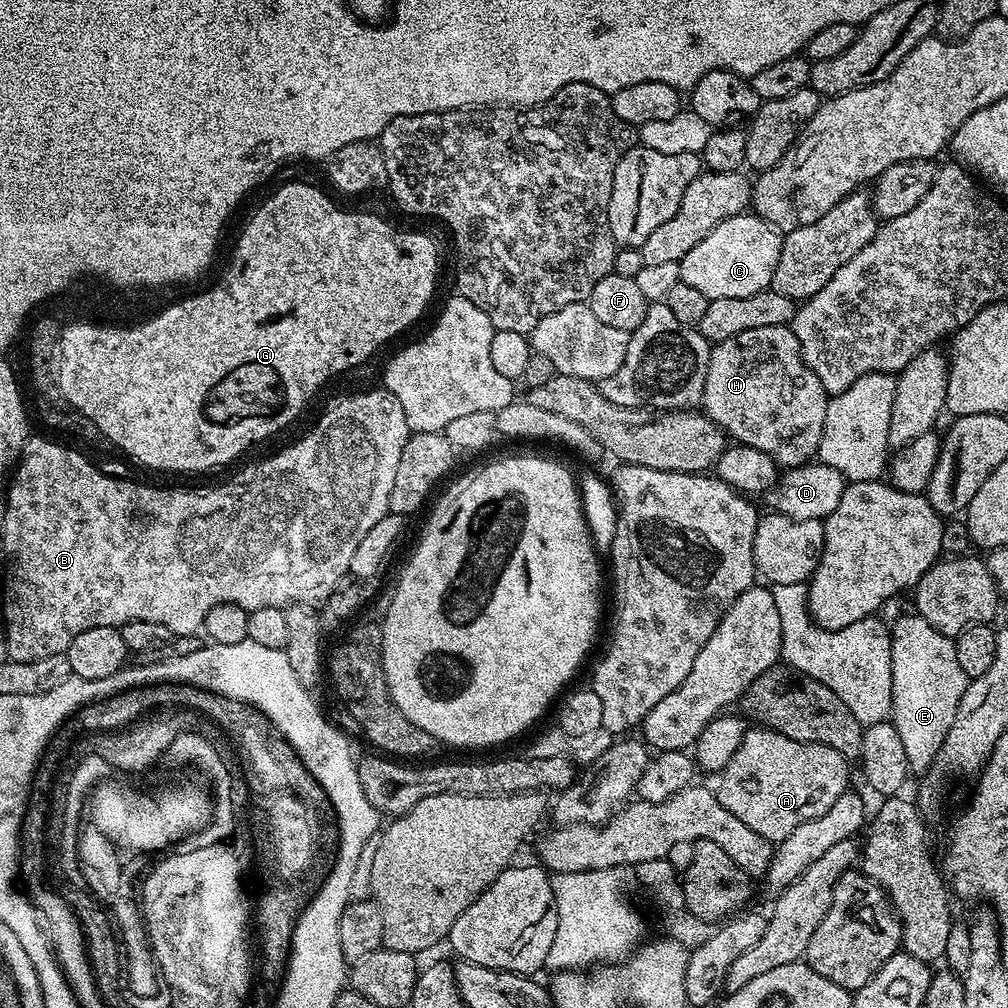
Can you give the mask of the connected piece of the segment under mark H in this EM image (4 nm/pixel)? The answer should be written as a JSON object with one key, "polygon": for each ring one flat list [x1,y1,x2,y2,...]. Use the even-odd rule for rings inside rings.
{"polygon":[[783,324,762,326,758,330,742,330,742,334,734,334,734,338,712,344,711,349,702,401,704,415,709,416,724,431,725,437,735,443,762,450,762,454,770,454,772,461,781,469,797,468,799,464,809,463,820,451,830,394,822,382,818,382,818,374,806,366,798,338,791,327]]}

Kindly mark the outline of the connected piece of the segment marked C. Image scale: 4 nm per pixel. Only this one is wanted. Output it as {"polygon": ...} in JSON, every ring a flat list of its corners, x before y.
{"polygon":[[741,214,722,221,686,258,679,262,680,278,686,286,694,286,708,300,714,298,746,298,765,291,774,278,782,236,755,214]]}

